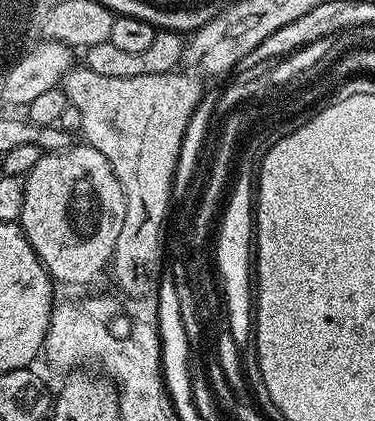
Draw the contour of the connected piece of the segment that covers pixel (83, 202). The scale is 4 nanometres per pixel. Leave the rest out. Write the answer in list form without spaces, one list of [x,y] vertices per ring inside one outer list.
[[[86,144],[72,145],[66,150],[44,153],[25,175],[25,204],[21,204],[18,225],[29,240],[43,267],[56,283],[91,282],[108,269],[121,224],[125,224],[125,196],[109,160]]]

